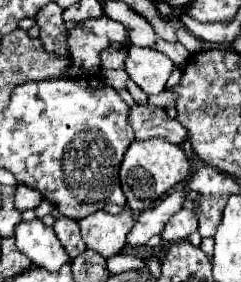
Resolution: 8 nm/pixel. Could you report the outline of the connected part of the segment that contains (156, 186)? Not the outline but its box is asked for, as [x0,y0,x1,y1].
[120,138,190,212]

